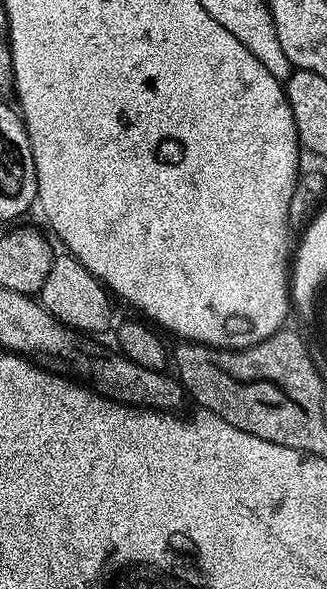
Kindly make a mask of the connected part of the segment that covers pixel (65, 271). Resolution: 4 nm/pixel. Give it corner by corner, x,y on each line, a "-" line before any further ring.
68,252
58,253
54,257
51,272
47,272
47,284
43,284
39,295
41,305
47,312
51,312
51,316
55,316
70,330
85,336
97,336
93,334
101,334
109,325
109,329
114,325
113,306
109,303
109,298
111,299
110,291

